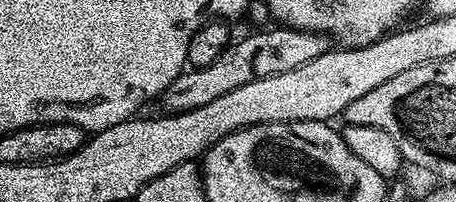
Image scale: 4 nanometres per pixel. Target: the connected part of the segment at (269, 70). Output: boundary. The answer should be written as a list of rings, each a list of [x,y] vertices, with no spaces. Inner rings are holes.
[[[288,27],[272,28],[261,29],[242,41],[234,40],[218,58],[202,64],[205,65],[202,69],[186,68],[161,94],[159,104],[162,105],[162,110],[165,113],[186,113],[198,109],[203,107],[203,103],[219,99],[219,95],[227,95],[227,91],[235,91],[235,87],[243,87],[243,83],[251,83],[267,75],[283,75],[283,71],[295,71],[295,67],[303,67],[303,63],[319,59],[319,55],[329,52],[331,48],[330,38],[324,32]]]

